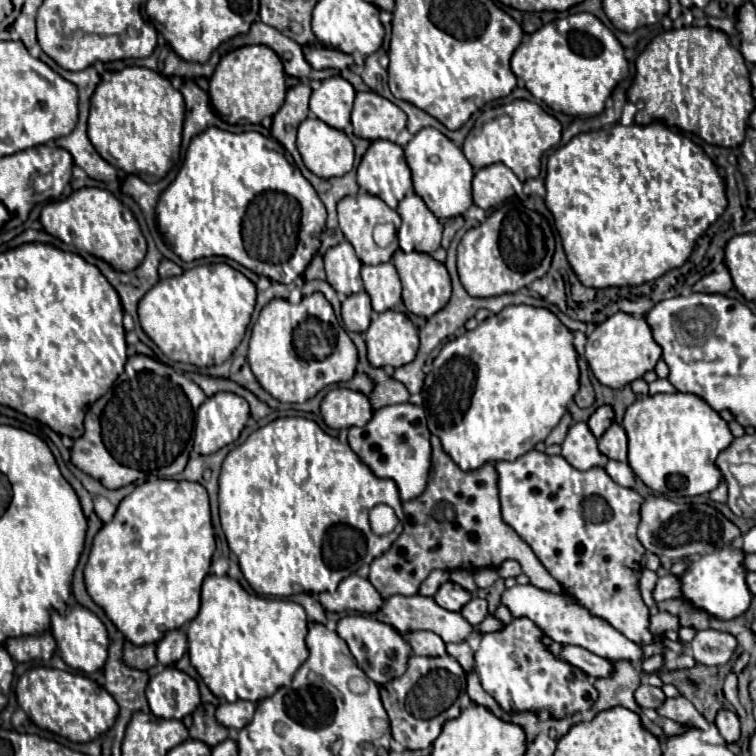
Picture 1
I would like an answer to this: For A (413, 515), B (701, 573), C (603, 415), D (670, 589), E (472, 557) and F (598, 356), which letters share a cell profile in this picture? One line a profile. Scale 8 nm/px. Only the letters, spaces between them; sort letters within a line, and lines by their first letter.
A E
B
C
D
F

